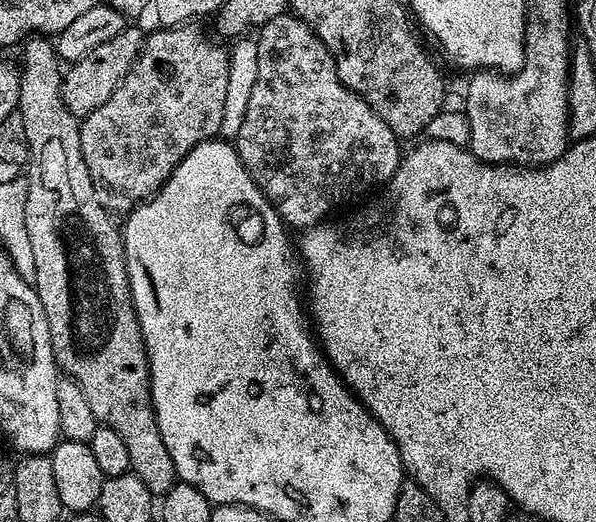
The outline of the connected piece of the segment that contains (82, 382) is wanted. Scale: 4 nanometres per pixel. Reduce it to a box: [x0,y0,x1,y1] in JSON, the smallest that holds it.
[17,37,178,497]

